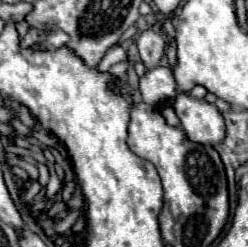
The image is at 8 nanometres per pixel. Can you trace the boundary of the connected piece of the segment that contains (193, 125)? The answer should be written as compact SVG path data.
M181 93L173 101L173 109L191 141L205 145L217 145L223 141L225 121L213 103Z

